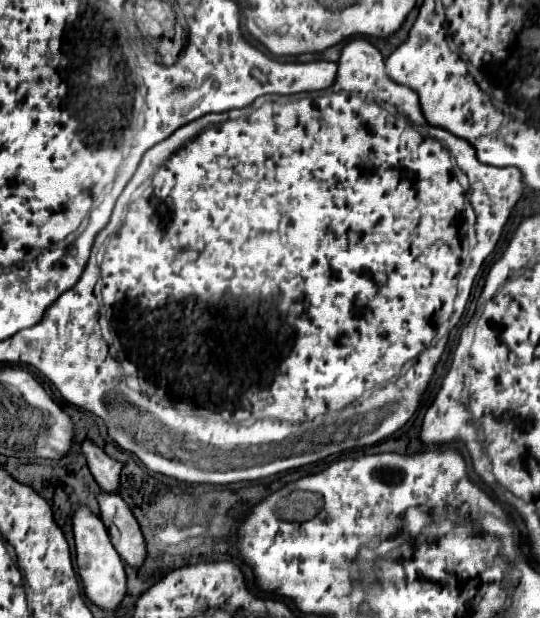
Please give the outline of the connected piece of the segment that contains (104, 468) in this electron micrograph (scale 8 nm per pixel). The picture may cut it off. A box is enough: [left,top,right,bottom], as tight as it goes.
[83,440,121,494]

